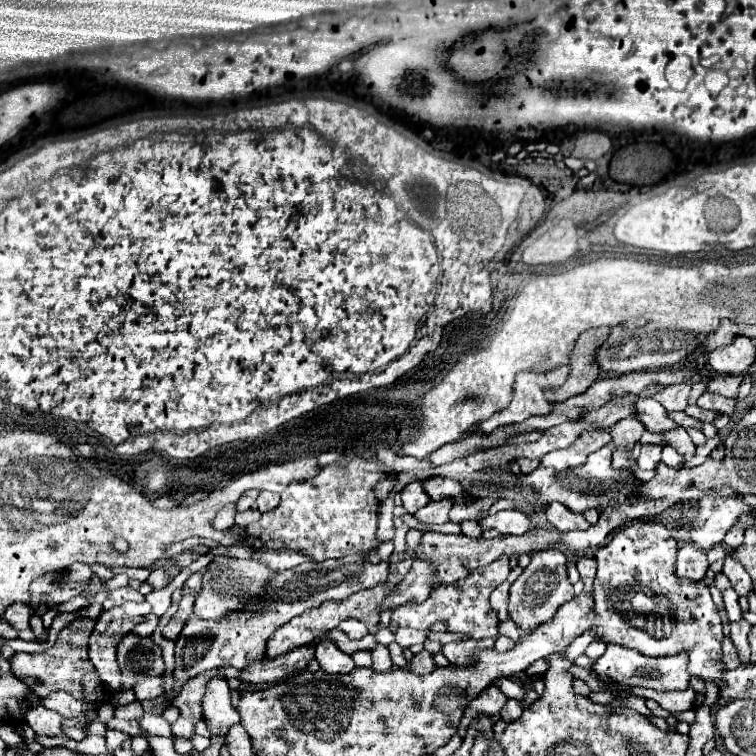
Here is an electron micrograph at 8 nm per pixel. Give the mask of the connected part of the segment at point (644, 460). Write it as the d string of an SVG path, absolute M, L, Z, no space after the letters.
M641 445L641 455L637 459L637 465L641 469L655 469L659 459L661 459L661 445Z

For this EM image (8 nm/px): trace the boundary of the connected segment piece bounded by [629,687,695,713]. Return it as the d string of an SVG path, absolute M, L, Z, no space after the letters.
M691 687L685 691L671 691L671 693L659 693L653 689L629 689L629 691L643 699L655 699L663 709L667 709L671 713L681 713L681 711L693 709L693 703L695 703L695 691Z

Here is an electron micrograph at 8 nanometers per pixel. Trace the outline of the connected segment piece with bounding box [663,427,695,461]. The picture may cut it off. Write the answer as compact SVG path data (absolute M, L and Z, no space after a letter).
M681 427L681 429L673 429L671 433L665 433L663 435L665 437L665 441L685 459L685 461L691 461L693 459L693 455L695 455L695 445L693 445L693 441L691 441L691 437L687 435L687 431Z

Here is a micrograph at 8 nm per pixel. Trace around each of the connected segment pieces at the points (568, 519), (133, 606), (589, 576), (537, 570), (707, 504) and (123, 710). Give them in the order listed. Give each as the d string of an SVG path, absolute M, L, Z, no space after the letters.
M553 501L551 505L547 505L545 515L549 519L549 523L559 529L559 531L571 531L571 529L587 529L589 523L579 515L573 513L569 507L565 507L559 501Z
M125 601L123 605L117 605L117 607L111 607L107 611L103 611L99 617L97 617L97 623L95 623L95 629L91 633L91 639L89 639L89 659L91 663L95 665L101 681L117 691L121 689L121 667L117 663L117 657L115 657L115 645L123 639L123 635L131 633L131 629L141 623L147 615L151 613L151 605L147 601L141 601L141 603L135 603L135 601Z
M581 557L577 561L577 569L579 569L579 575L581 575L581 581L585 585L585 593L591 593L593 589L593 577L595 577L595 559L591 557Z
M545 549L543 553L537 553L531 557L531 563L523 569L519 579L509 589L511 601L509 601L509 617L519 625L521 633L527 633L527 629L535 629L535 625L541 625L543 621L549 621L555 615L555 609L563 605L565 601L571 601L573 587L567 579L567 557L559 549Z
M743 495L703 497L701 509L691 525L689 541L693 541L701 549L709 549L721 543L727 531L735 525L735 521L747 517L751 511L753 509L743 499Z
M133 701L129 705L115 709L115 717L121 717L121 719L141 719L141 715L143 715L143 707L139 701Z

